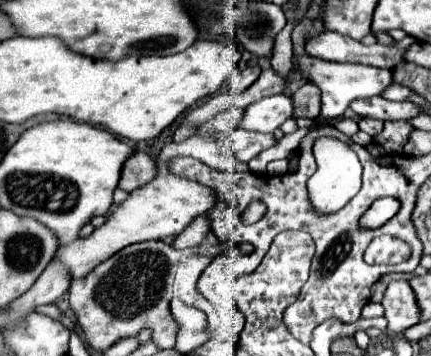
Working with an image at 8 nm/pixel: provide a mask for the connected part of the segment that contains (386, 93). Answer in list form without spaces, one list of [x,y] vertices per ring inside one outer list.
[[[392,83],[382,93],[382,97],[391,101],[406,101],[410,95],[415,94],[403,85]]]

